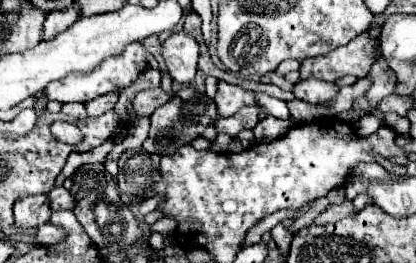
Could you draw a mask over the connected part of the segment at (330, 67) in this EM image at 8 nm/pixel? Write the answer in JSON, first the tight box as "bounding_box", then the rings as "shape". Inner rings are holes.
{"bounding_box":[300,33,378,81],"shape":[[[360,33],[347,45],[342,45],[326,55],[318,55],[302,61],[300,81],[308,77],[324,79],[324,81],[338,81],[340,77],[346,75],[366,77],[374,63],[372,49],[378,49],[378,45],[368,39],[368,33]]]}

